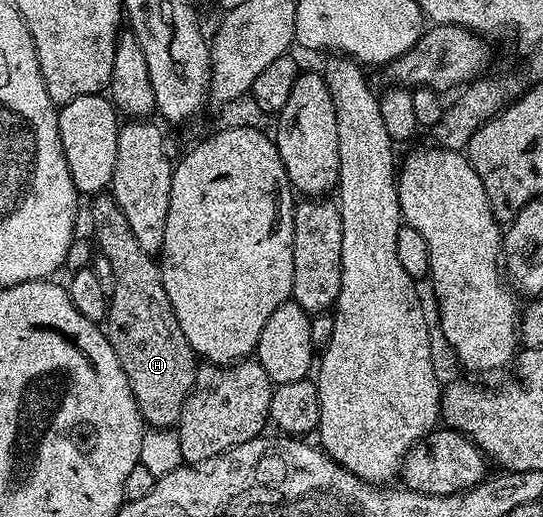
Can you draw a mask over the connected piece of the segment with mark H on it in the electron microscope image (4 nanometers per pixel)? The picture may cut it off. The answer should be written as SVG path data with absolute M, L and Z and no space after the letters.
M103 193L93 196L90 207L90 223L94 226L94 239L98 242L100 255L108 259L115 277L115 291L109 296L110 310L106 312L104 330L124 373L130 382L136 403L142 414L143 424L150 427L173 428L177 424L180 413L184 409L184 401L194 384L194 375L200 366L192 345L188 345L188 337L184 337L184 329L180 329L180 321L176 321L176 313L172 309L172 301L168 301L168 293L164 293L161 266L155 256L149 255L132 237L132 229L128 225L124 213L120 213L120 205L116 205L113 194Z

